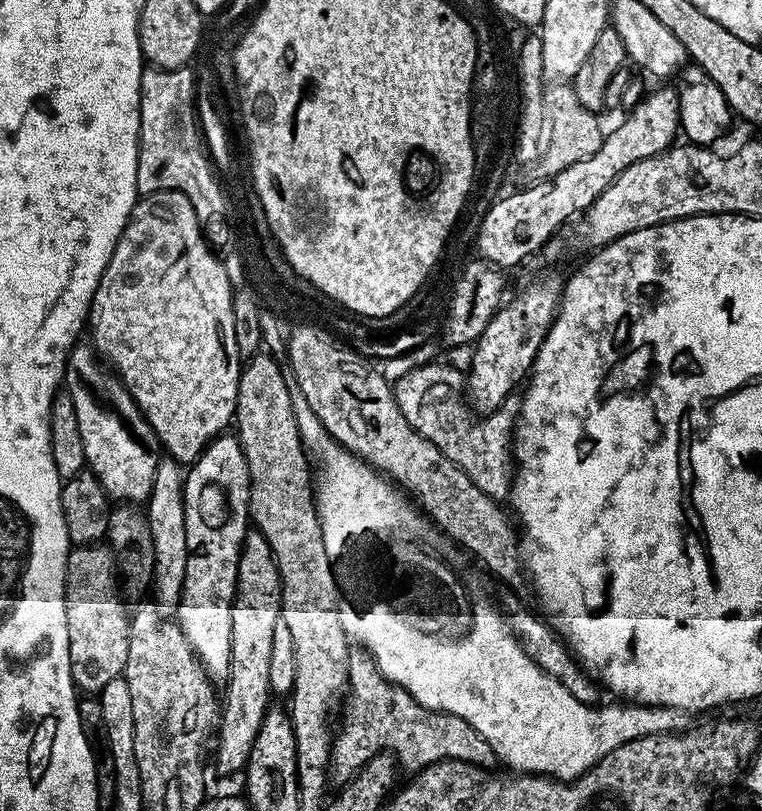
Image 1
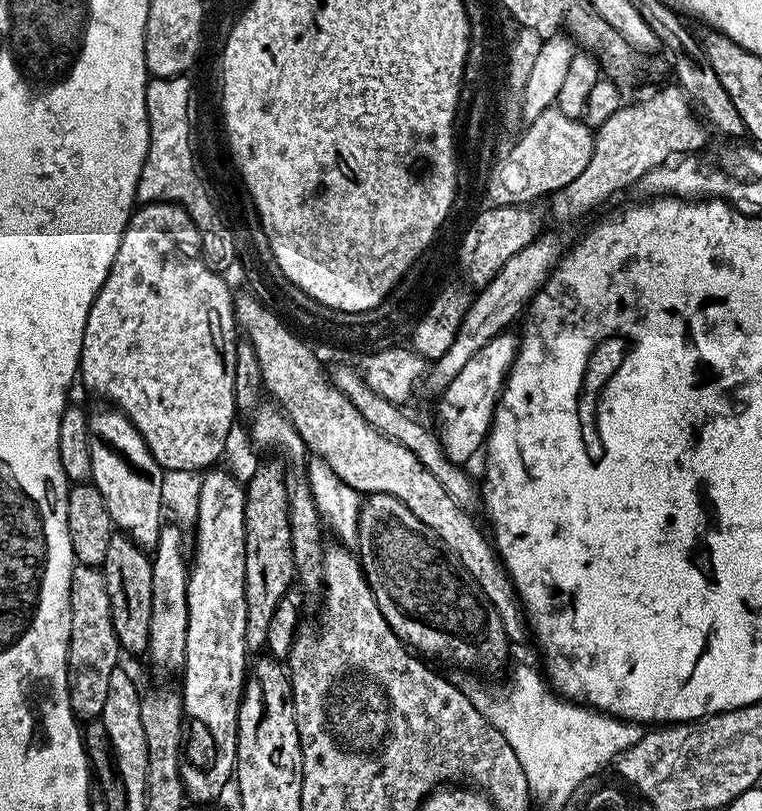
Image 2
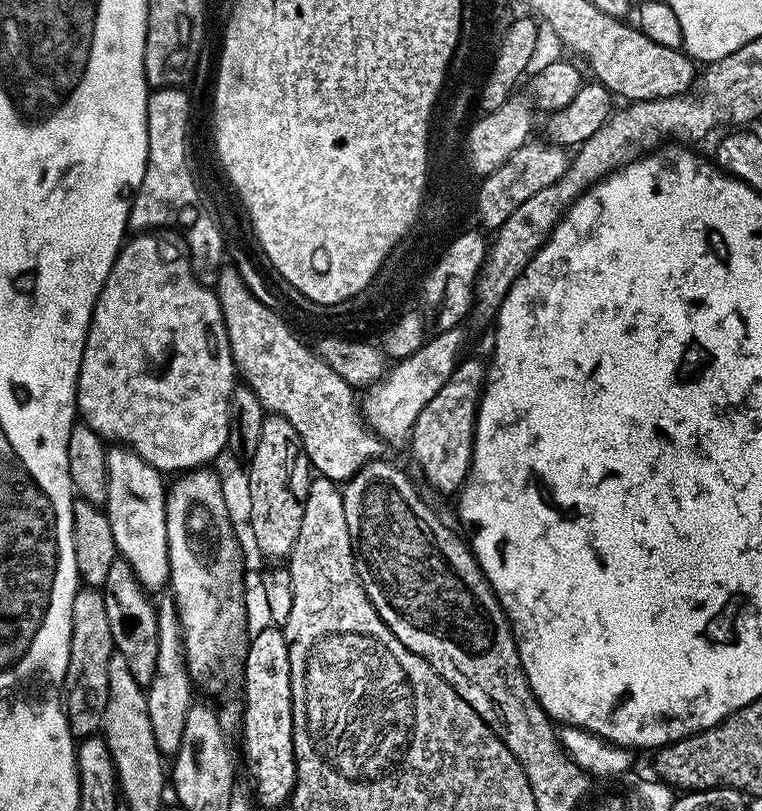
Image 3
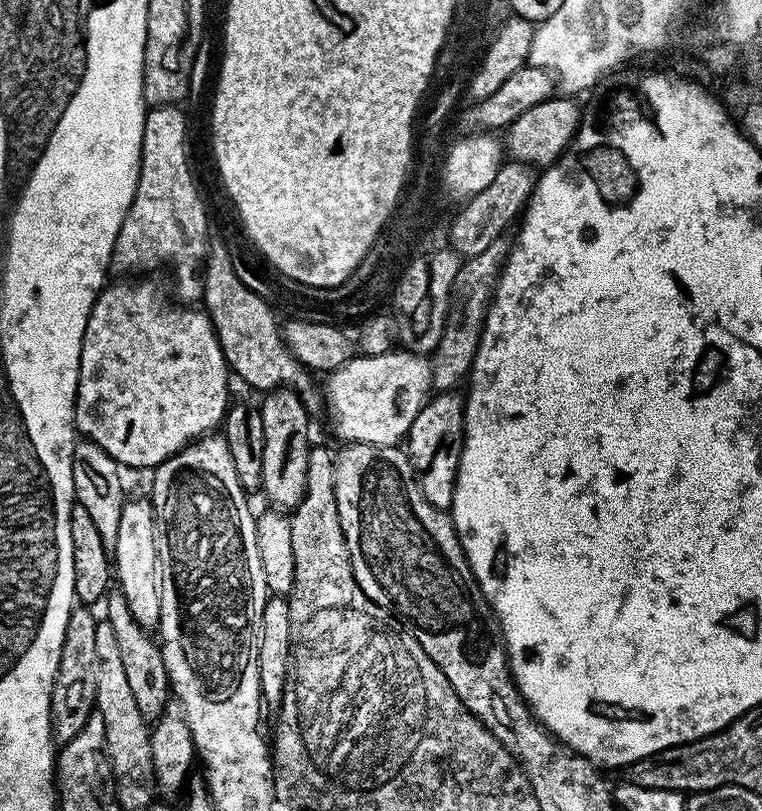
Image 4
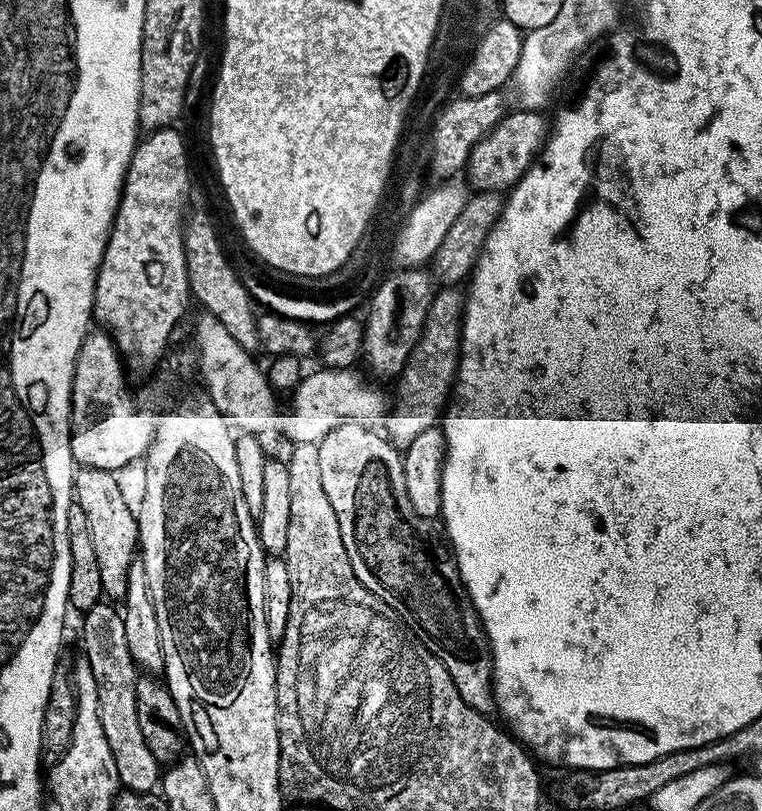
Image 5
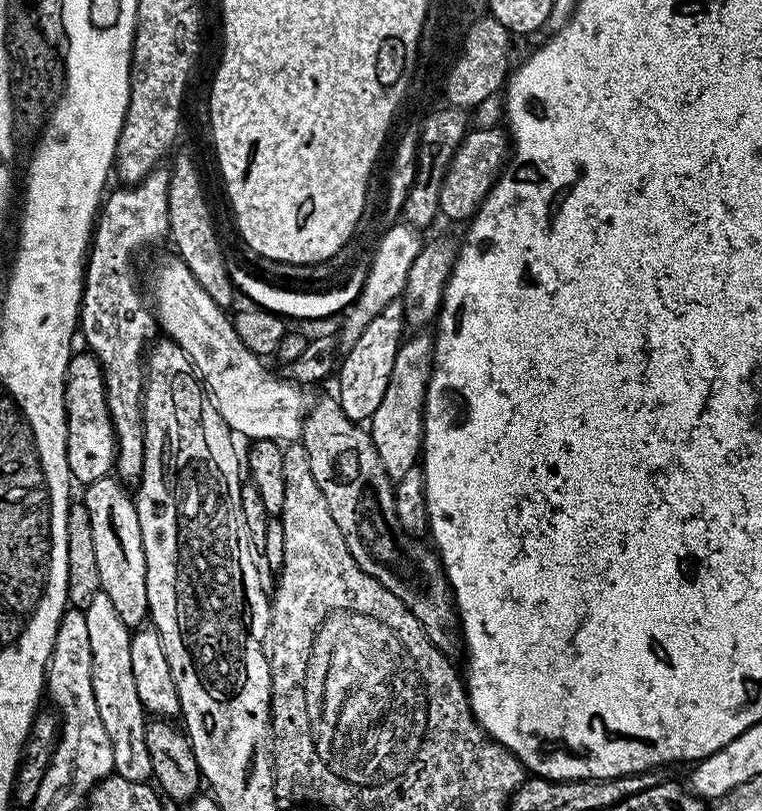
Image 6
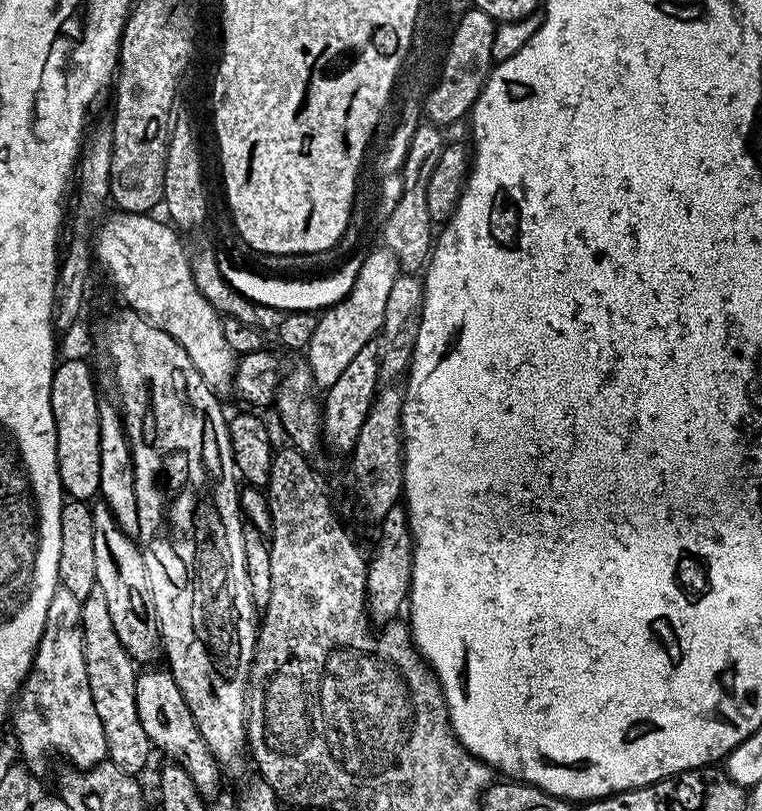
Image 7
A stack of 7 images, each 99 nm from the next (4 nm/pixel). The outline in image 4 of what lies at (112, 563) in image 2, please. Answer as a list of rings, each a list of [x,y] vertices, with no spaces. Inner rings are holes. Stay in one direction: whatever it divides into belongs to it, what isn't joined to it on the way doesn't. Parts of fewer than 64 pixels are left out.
[[[119,590],[107,593],[102,604],[103,608],[108,615],[105,616],[106,623],[114,629],[122,666],[126,669],[126,682],[130,685],[130,691],[134,693],[134,702],[138,702],[138,710],[142,710],[142,718],[149,722],[162,719],[170,707],[174,693],[159,643],[149,629],[138,626],[134,614],[130,614],[130,606],[126,604],[126,598]]]

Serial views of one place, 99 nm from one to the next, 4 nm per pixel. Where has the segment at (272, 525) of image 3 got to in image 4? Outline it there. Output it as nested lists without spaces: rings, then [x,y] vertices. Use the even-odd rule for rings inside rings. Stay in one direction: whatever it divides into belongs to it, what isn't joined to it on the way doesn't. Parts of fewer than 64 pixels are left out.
[[[273,388],[258,404],[262,418],[263,457],[261,484],[263,494],[277,509],[295,510],[304,497],[308,465],[308,412],[301,393],[291,388]]]

